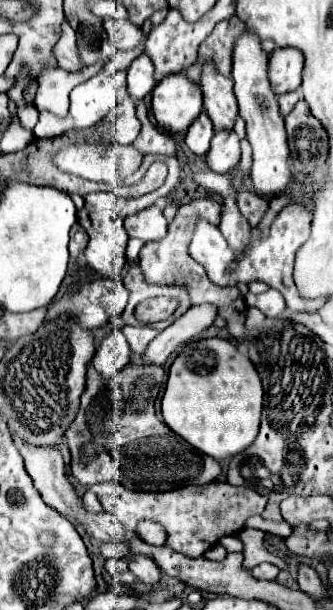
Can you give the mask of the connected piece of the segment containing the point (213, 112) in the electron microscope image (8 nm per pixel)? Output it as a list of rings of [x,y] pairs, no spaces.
[[[206,60],[202,64],[200,86],[204,92],[204,108],[216,130],[230,130],[238,116],[236,96],[232,92],[232,80],[218,74],[216,66]]]

